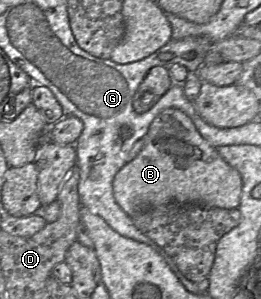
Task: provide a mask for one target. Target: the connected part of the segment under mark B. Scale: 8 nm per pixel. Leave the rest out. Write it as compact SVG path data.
M163 110L144 136L141 152L115 175L113 193L117 204L130 217L171 203L207 208L238 208L242 191L240 173L208 144L192 120L181 110Z

